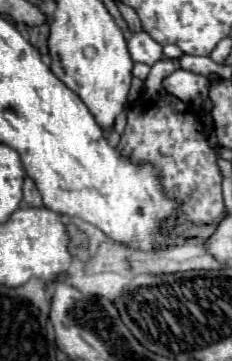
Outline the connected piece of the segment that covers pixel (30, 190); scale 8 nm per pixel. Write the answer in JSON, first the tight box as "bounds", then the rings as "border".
{"bounds":[24,177,42,209],"border":[[[30,177],[24,179],[24,203],[28,207],[36,207],[36,209],[42,207],[42,197],[40,197],[40,193],[38,193],[38,189]]]}

